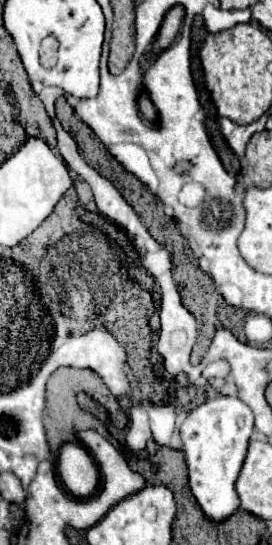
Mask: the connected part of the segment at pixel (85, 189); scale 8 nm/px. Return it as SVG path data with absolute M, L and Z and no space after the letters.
M74 182L74 188L76 188L76 192L78 192L78 200L80 200L80 204L82 204L86 210L96 212L96 204L94 204L90 186L88 186L86 182Z

